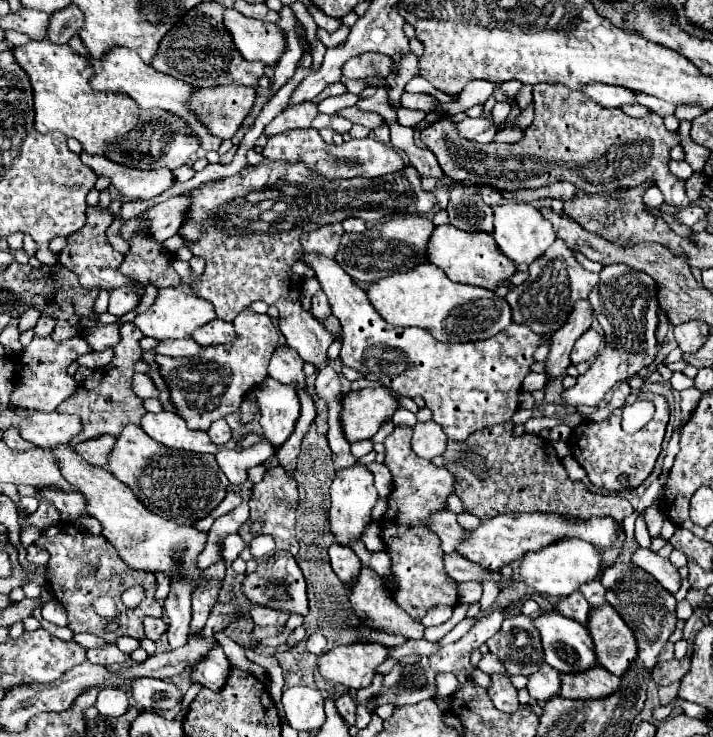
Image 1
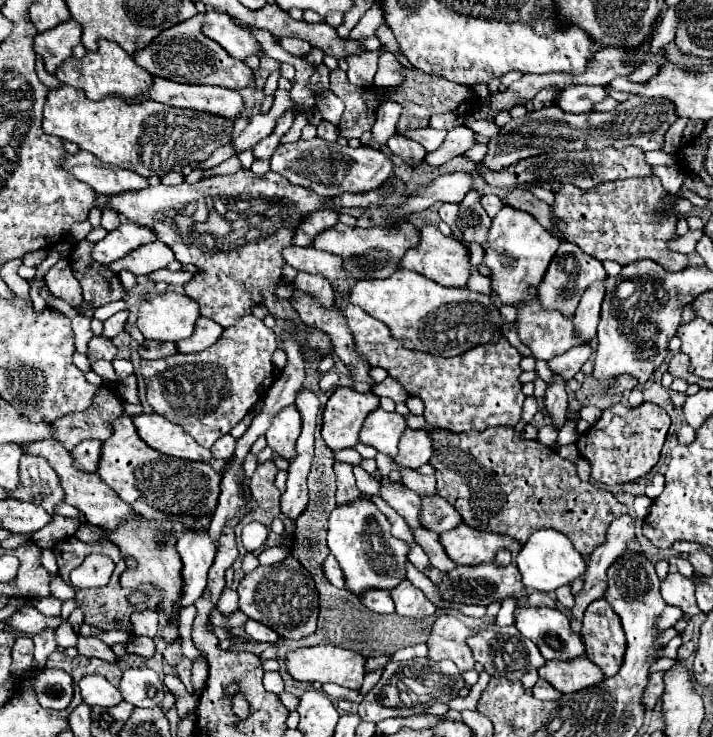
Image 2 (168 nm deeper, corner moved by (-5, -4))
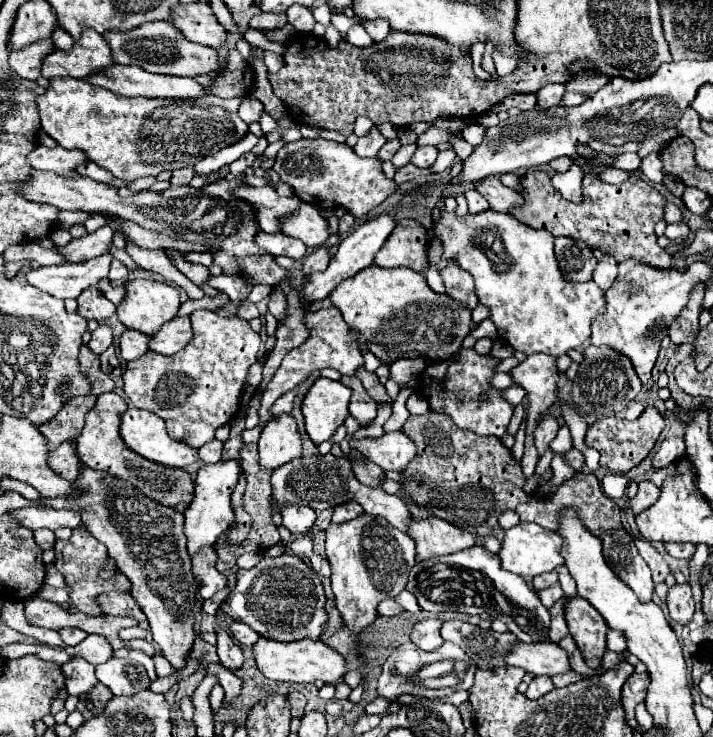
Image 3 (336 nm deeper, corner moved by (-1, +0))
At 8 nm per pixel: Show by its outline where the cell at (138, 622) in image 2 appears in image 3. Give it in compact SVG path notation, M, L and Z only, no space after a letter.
M106 592L100 594L96 598L102 614L110 614L110 616L134 616L136 620L144 622L146 616L142 614L140 606L134 602L134 598L130 594L124 592Z

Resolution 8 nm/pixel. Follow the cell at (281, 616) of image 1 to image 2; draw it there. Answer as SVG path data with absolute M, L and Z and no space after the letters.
M248 620L246 624L244 624L244 630L246 630L246 634L252 638L252 640L256 640L256 642L276 642L276 640L280 640L280 636L272 630L272 628L268 628L268 626L264 626L264 624L260 624L260 622L254 622L254 620Z

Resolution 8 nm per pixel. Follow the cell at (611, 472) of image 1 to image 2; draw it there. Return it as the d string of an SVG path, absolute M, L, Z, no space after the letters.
M618 402L606 408L602 418L590 430L580 434L576 442L580 456L590 462L592 482L616 486L646 476L660 458L670 425L671 418L666 410L652 402L644 402L636 408Z

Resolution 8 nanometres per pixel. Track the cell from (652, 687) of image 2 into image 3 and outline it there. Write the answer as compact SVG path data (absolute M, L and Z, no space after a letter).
M646 672L642 674L632 674L626 684L622 686L622 708L626 714L626 720L634 718L634 708L636 704L644 702L646 696L646 688L650 684L650 676Z

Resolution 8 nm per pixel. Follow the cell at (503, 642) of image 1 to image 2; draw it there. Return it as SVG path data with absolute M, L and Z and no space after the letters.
M514 624L512 626L492 626L490 630L476 634L474 638L470 638L470 648L474 652L476 662L480 662L484 666L484 670L496 678L520 680L526 672L540 670L542 664L546 664L538 646L530 638L524 638Z

